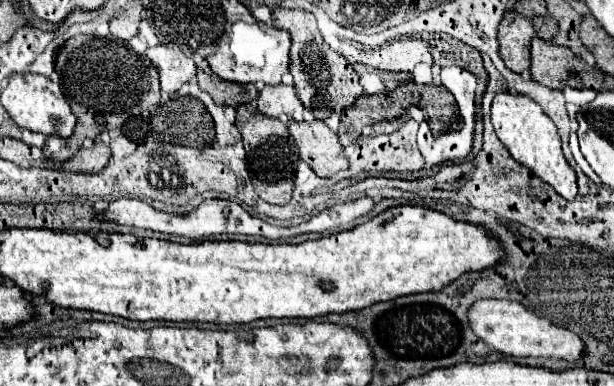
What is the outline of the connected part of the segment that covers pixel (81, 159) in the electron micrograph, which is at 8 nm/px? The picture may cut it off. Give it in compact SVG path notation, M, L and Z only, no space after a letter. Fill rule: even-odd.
M96 142L92 148L80 148L70 160L62 162L62 170L96 174L108 164L108 158L110 158L110 148L102 142Z

